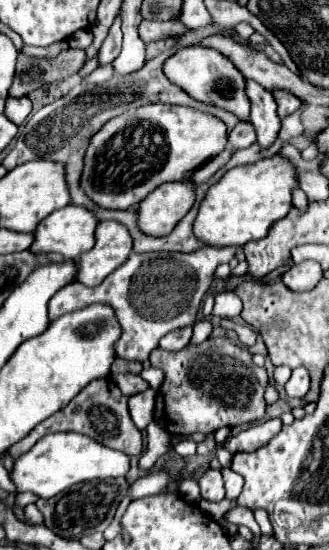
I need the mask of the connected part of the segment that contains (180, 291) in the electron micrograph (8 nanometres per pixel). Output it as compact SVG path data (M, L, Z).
M202 247L192 253L132 253L120 269L108 275L98 287L84 287L70 283L60 289L48 305L48 317L58 319L66 313L90 307L94 303L112 305L116 319L122 327L120 339L114 343L116 357L126 361L144 363L158 341L168 333L168 329L192 327L198 319L202 297L214 281L214 271L218 265L228 263L236 253L236 247Z

